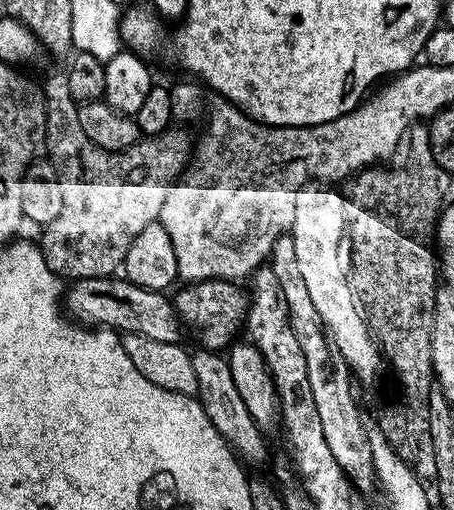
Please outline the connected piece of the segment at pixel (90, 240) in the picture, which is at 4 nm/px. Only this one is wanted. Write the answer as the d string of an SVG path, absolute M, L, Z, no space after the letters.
M64 72L58 74L50 74L46 78L46 83L41 83L42 99L44 100L44 112L46 113L46 148L45 153L50 154L48 158L49 165L56 168L58 179L60 180L60 192L64 192L64 205L60 211L60 216L56 216L56 220L52 220L52 224L48 224L41 231L40 245L44 260L54 274L61 276L66 280L77 280L79 278L108 278L111 277L123 265L128 248L140 232L147 228L148 225L158 221L158 213L164 204L164 196L168 196L171 186L178 181L180 175L185 171L192 157L192 134L186 130L177 130L171 128L162 134L143 137L136 145L128 147L126 150L113 151L100 148L96 144L92 144L92 140L88 140L88 136L84 136L84 128L80 128L80 116L78 115L79 103L75 102L72 91L68 88L68 76Z

